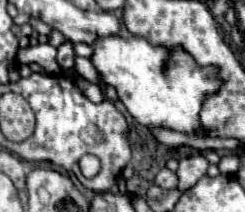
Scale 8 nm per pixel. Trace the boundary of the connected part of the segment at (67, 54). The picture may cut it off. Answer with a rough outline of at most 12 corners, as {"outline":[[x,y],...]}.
{"outline":[[73,44],[57,48],[57,64],[63,70],[73,68]]}

